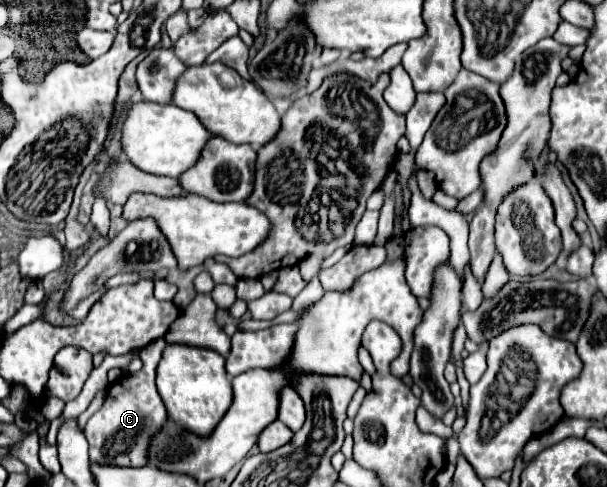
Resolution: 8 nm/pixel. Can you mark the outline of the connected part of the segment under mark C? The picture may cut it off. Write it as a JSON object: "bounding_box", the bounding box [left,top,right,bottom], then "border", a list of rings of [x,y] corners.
{"bounding_box":[84,339,166,467],"border":[[[156,339],[142,349],[144,367],[134,375],[124,375],[110,385],[108,395],[100,411],[88,419],[84,433],[90,443],[90,461],[108,463],[118,467],[142,467],[146,465],[146,451],[150,437],[166,421],[166,407],[156,389],[156,367],[166,347],[164,339]]]}

